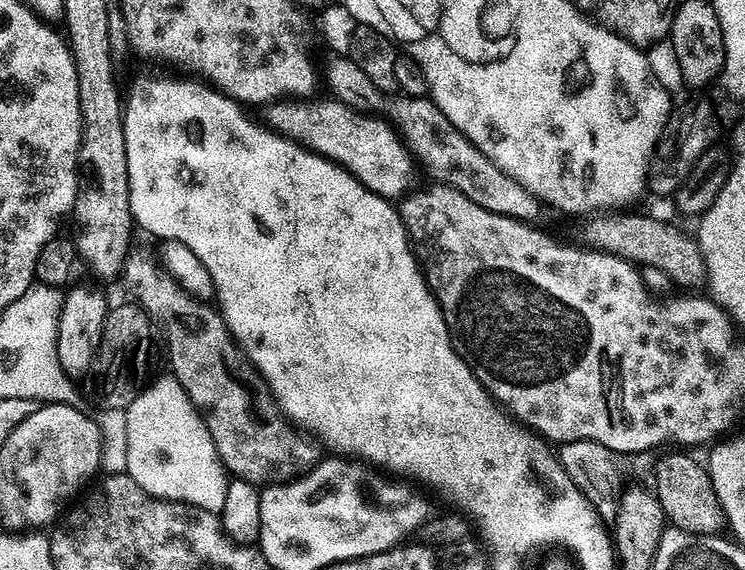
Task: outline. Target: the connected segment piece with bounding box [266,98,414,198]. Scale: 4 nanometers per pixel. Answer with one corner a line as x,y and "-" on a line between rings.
280,98
269,103
267,127
309,152
317,152
336,164
341,164
362,186
385,198
398,198
412,176
414,160
396,129
387,120
366,112
357,112
338,99

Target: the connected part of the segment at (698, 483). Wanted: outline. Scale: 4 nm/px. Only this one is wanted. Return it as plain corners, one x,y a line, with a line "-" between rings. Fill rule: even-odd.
672,452
664,457
656,466
654,491
671,527
699,536
715,536
725,531
724,511
718,502
708,469
694,457
684,452

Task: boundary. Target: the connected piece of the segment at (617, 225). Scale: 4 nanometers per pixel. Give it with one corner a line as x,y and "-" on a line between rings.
612,210
607,214
592,214
581,230
585,245
594,252
605,252
627,260
629,264
657,267
671,277
673,285
684,290
700,290
705,287
708,271
700,253
700,246
691,235
679,232
672,224
656,216
639,216
636,210

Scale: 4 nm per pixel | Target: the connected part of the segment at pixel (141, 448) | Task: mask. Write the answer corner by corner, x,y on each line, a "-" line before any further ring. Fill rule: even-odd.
165,374
155,380
156,377
123,413
126,475
134,478
134,482
150,486
152,495
160,500
193,504
219,514
222,502
226,502
230,476
220,461
214,438
210,438
203,416
175,376

